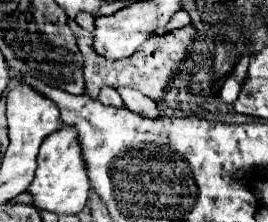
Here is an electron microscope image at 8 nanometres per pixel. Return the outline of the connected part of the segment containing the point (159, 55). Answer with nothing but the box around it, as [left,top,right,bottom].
[70,22,194,100]

